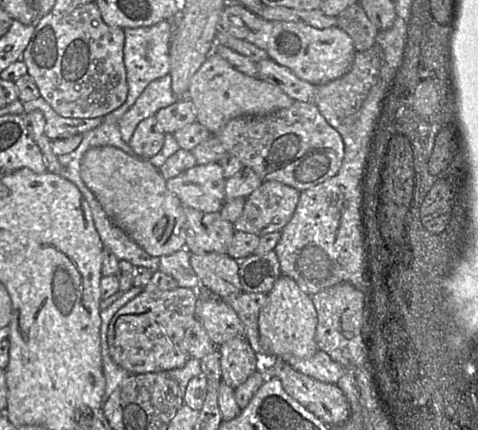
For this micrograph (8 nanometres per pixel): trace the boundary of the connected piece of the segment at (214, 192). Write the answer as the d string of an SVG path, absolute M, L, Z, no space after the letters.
M219 163L197 164L178 177L167 180L166 187L184 208L215 213L226 201L225 181Z

